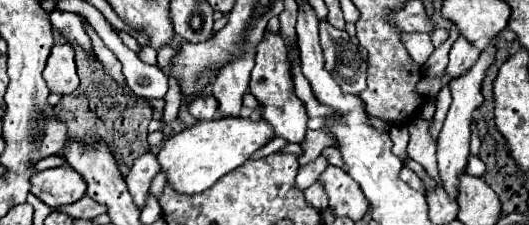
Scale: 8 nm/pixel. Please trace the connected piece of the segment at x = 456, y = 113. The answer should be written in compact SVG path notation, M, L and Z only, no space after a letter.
M487 45L483 51L481 51L481 57L477 61L477 65L465 73L463 77L459 79L453 79L449 83L451 87L451 95L453 95L453 103L451 103L451 109L445 117L445 123L443 123L443 129L439 133L439 149L437 149L437 161L439 161L439 173L441 173L441 179L443 179L443 185L447 189L447 193L451 197L457 197L457 175L465 171L465 165L467 165L467 157L469 157L469 137L471 137L471 131L469 131L469 125L471 125L471 119L473 119L473 111L481 105L483 101L483 95L481 95L481 81L485 77L485 71L487 67L491 65L493 61L493 53L495 53L495 47Z

